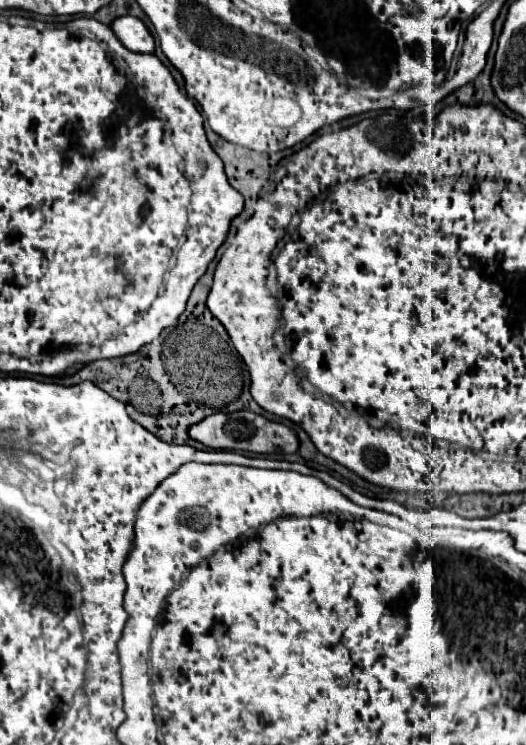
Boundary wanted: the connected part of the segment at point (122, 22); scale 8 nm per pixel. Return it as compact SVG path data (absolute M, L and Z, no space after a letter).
M119 16L111 22L111 30L125 44L125 48L133 52L153 52L153 36L145 28L145 24L135 16Z

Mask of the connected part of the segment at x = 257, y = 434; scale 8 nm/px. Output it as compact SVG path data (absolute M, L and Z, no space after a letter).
M217 412L207 416L205 420L189 426L189 436L213 450L237 450L237 452L253 452L253 454L293 454L299 448L299 440L291 428L279 422L271 422L255 412Z

